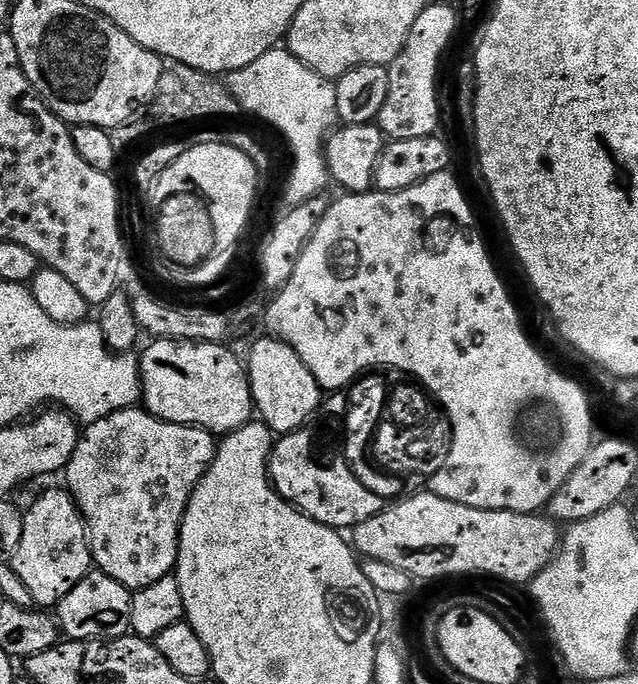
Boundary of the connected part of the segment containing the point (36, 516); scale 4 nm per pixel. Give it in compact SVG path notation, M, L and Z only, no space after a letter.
M63 487L48 488L24 512L22 526L22 542L18 546L18 554L10 562L13 570L22 578L22 583L30 589L33 605L44 610L55 609L56 605L82 582L82 578L93 571L92 548L88 544L88 527L80 513L80 507L74 498Z

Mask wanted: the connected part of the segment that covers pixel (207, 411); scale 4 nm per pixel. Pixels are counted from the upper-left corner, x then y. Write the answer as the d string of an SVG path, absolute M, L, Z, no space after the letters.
M161 340L151 341L152 345L143 353L139 353L140 387L142 389L143 407L160 420L171 424L181 424L191 428L201 428L211 432L217 438L223 438L229 432L253 423L254 405L252 402L252 387L248 381L248 369L245 361L240 360L224 348L223 343L201 344L195 340Z

